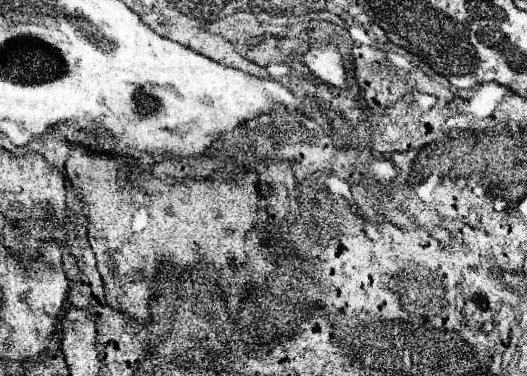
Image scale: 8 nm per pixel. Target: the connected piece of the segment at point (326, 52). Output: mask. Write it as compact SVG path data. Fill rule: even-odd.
M336 44L310 48L300 56L300 62L322 82L336 86L336 88L344 88L344 90L348 88L344 62Z

